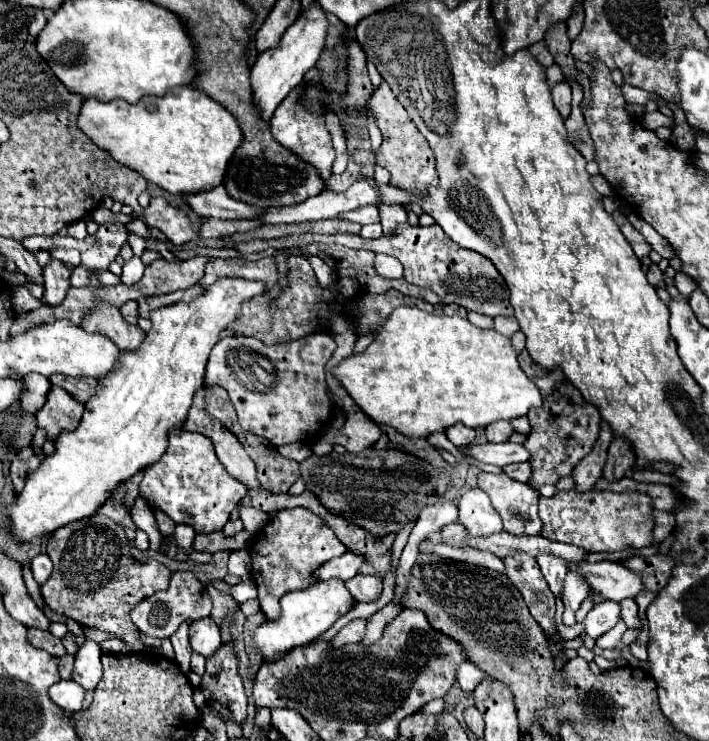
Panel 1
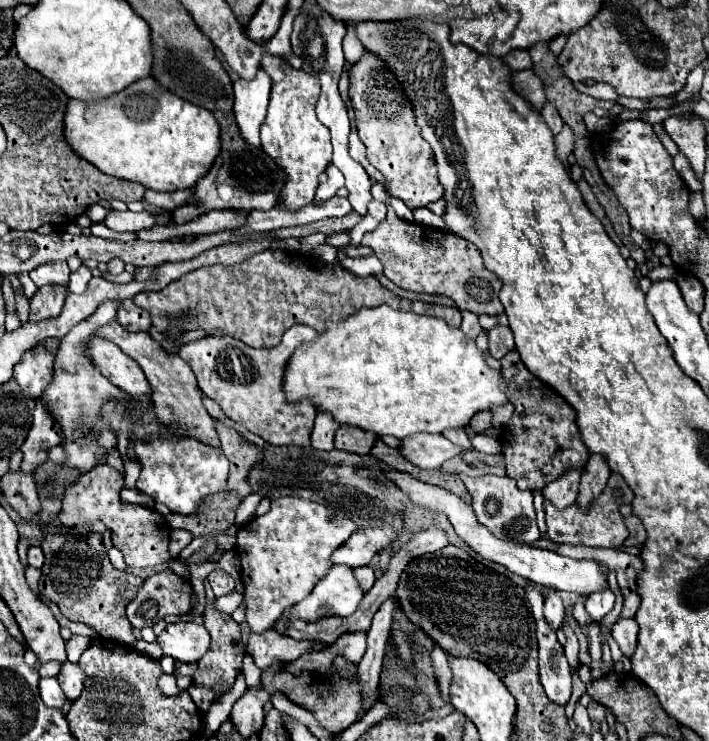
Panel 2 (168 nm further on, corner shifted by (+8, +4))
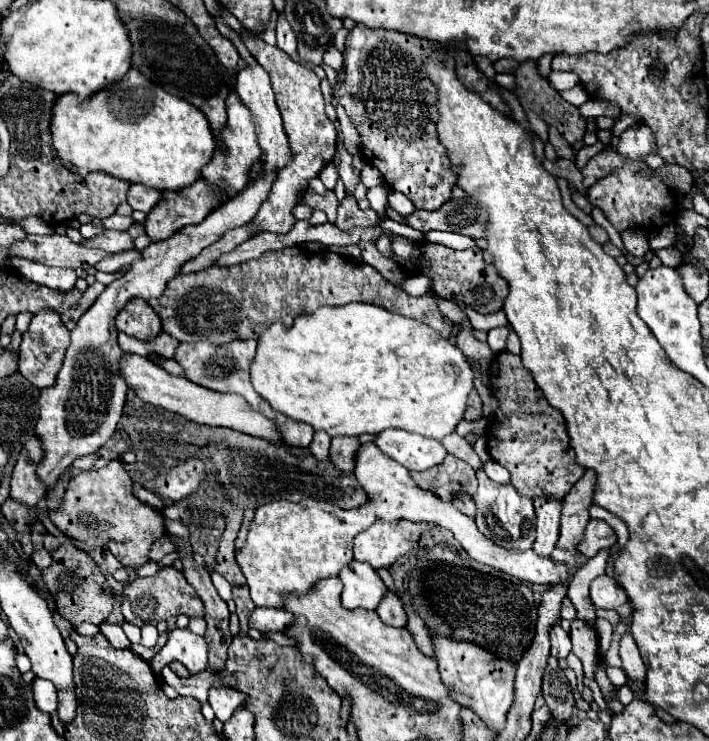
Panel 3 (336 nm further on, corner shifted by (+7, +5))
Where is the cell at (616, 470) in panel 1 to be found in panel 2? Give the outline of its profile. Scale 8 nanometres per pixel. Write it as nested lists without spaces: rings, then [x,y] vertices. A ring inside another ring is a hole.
[[[592,454],[580,480],[580,494],[578,494],[578,504],[588,508],[592,500],[596,500],[610,478],[610,466],[602,454]]]

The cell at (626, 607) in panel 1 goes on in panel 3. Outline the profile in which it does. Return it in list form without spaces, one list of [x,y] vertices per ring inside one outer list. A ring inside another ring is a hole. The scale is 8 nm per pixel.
[[[625,633],[621,637],[621,661],[623,661],[623,671],[627,673],[627,677],[631,681],[639,681],[639,683],[645,681],[647,667],[643,665],[639,649],[637,649],[637,645],[629,633]]]

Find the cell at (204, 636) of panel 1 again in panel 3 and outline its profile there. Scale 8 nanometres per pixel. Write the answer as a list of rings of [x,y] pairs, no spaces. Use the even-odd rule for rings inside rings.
[[[173,629],[165,647],[153,657],[151,668],[155,674],[171,661],[181,661],[191,675],[201,673],[207,667],[207,643],[201,635],[189,629]]]

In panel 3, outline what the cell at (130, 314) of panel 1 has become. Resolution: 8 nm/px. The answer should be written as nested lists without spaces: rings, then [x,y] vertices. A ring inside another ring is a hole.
[[[139,297],[131,299],[121,309],[121,313],[115,319],[115,325],[119,331],[139,341],[151,341],[163,331],[159,315],[149,307],[145,299],[139,299]]]

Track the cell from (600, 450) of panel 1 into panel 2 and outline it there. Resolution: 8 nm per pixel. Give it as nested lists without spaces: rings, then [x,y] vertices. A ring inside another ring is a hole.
[[[568,470],[568,474],[562,474],[548,486],[544,486],[544,498],[550,500],[558,510],[570,506],[578,498],[578,486],[580,486],[580,474],[582,470]]]

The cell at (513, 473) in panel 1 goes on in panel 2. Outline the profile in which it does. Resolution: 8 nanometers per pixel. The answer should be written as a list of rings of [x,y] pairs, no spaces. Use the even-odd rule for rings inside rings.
[[[468,450],[464,454],[458,454],[456,458],[448,460],[442,466],[444,472],[448,474],[468,474],[468,476],[484,476],[484,474],[496,474],[496,476],[506,476],[506,462],[504,456],[490,456],[482,454],[476,450]]]

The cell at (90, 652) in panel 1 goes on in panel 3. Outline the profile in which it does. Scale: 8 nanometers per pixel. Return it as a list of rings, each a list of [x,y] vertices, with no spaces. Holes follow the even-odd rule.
[[[65,689],[65,691],[59,691],[59,721],[63,725],[67,725],[69,721],[73,721],[75,717],[75,693],[71,689]]]

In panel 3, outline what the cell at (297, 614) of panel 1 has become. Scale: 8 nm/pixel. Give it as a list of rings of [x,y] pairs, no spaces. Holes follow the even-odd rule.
[[[351,561],[345,565],[339,573],[339,579],[343,581],[345,589],[341,595],[341,603],[347,609],[367,609],[373,611],[381,603],[381,599],[387,593],[387,587],[383,585],[381,577],[369,563]]]

